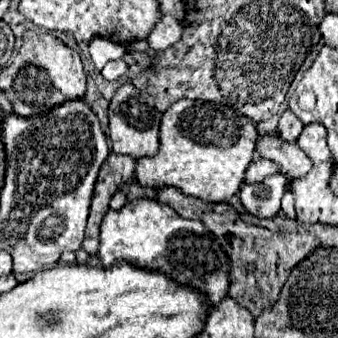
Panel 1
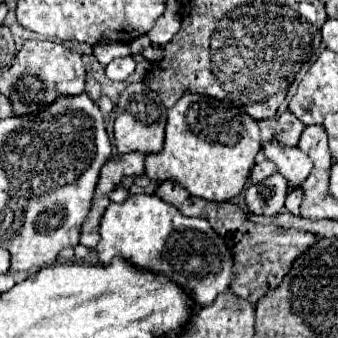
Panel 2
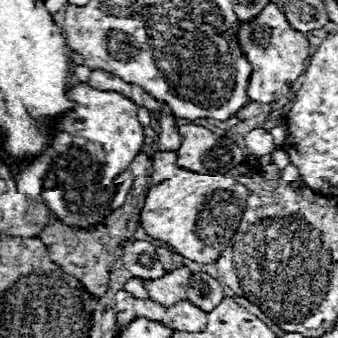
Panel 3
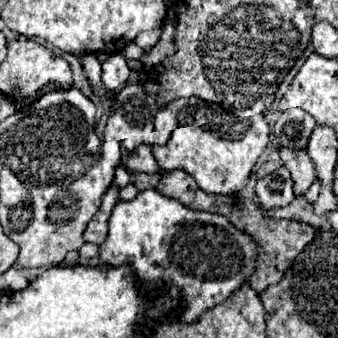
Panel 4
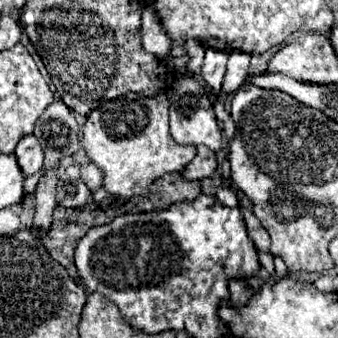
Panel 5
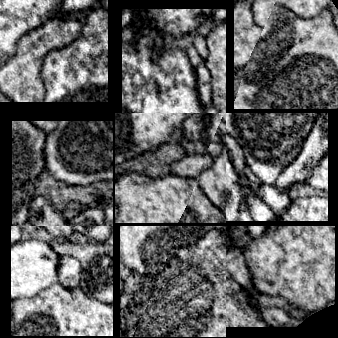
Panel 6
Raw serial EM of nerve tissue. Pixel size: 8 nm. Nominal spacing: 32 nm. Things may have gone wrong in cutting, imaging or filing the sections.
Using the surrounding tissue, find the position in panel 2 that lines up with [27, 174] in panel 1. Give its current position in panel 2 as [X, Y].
[21, 171]

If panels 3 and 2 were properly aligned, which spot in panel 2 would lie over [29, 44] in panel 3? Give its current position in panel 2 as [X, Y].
[48, 303]

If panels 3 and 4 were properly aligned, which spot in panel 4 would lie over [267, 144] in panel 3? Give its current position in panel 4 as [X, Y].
[114, 64]

